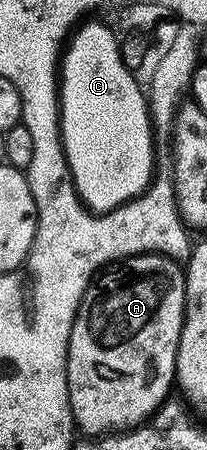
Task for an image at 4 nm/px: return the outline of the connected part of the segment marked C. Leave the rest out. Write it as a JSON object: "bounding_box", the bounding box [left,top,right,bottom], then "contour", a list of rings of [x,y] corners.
{"bounding_box":[59,21,155,215],"contour":[[[88,21],[71,33],[60,58],[59,124],[63,151],[80,202],[88,210],[105,215],[149,188],[155,170],[155,132],[146,93],[125,60],[118,36],[103,23]]]}

